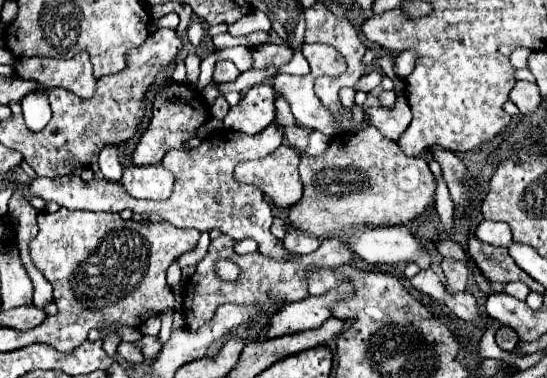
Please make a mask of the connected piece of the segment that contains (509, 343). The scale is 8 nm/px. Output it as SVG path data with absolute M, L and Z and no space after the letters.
M506 325L498 327L494 337L496 337L496 343L498 343L500 349L504 349L504 351L512 351L512 349L514 349L514 341L516 341L516 337L514 337L512 327L506 327Z

